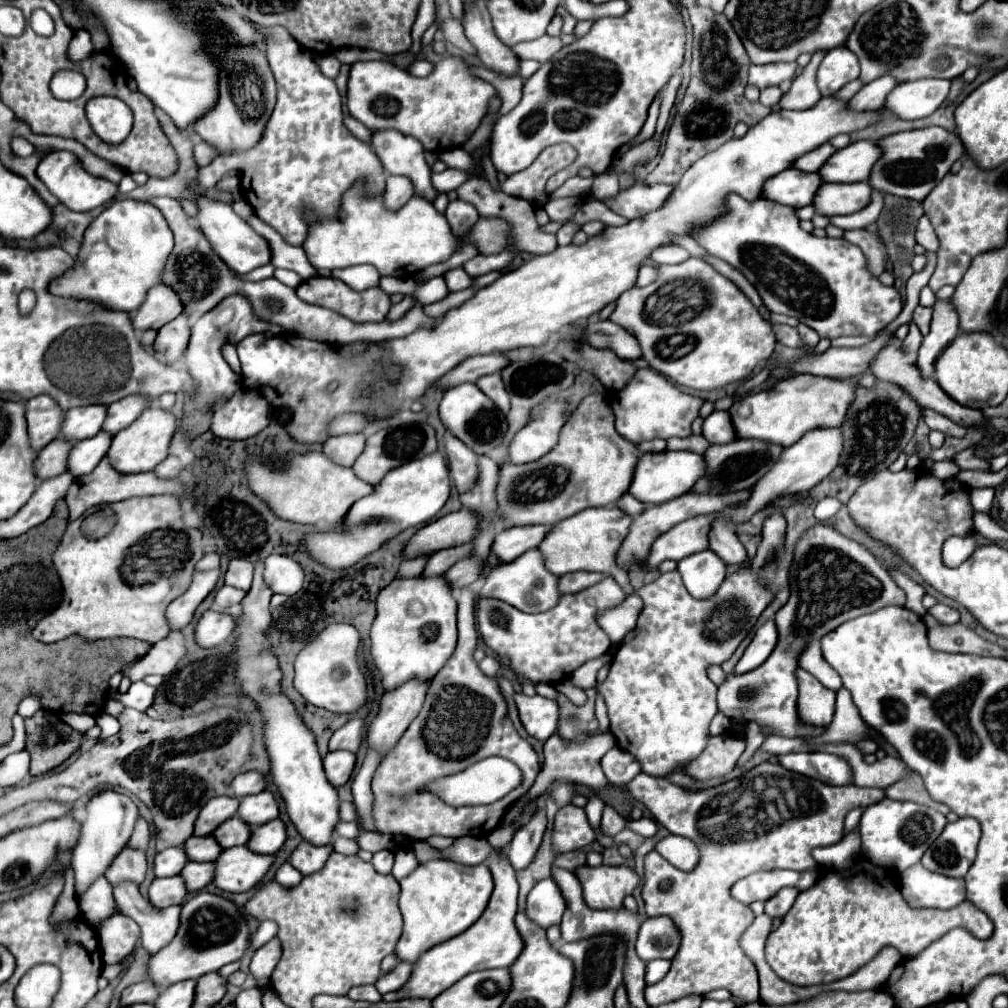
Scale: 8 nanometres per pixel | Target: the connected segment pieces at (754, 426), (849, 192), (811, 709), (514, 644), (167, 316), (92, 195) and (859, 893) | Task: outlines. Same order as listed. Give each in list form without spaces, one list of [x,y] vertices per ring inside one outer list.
[[[795,375],[779,381],[775,387],[753,393],[736,401],[729,409],[731,423],[737,439],[757,439],[775,443],[781,447],[793,445],[803,437],[803,433],[819,427],[839,427],[847,413],[847,405],[851,405],[851,397],[855,397],[857,379],[827,379],[815,375]]]
[[[825,183],[813,197],[813,207],[823,217],[849,215],[863,209],[869,203],[871,185],[861,183]]]
[[[797,669],[797,713],[801,723],[813,727],[827,727],[835,713],[835,691],[821,685],[809,671]]]
[[[607,575],[599,585],[583,589],[573,595],[561,595],[559,603],[545,613],[523,613],[503,601],[479,599],[477,629],[487,647],[497,657],[509,657],[511,669],[533,683],[561,683],[585,661],[601,657],[609,651],[611,641],[597,623],[597,615],[607,607],[617,607],[625,601],[623,589]]]
[[[155,285],[149,289],[143,305],[133,315],[133,329],[157,331],[181,313],[183,313],[183,305],[179,305],[179,297],[175,297],[175,293],[171,293],[171,289],[167,289],[165,285]]]
[[[53,151],[47,157],[43,157],[43,161],[37,167],[37,177],[47,185],[47,189],[53,195],[59,197],[59,201],[65,207],[69,207],[73,211],[97,209],[97,207],[109,203],[117,193],[117,185],[115,183],[111,183],[107,179],[101,179],[101,177],[95,177],[89,171],[85,171],[83,163],[69,151]]]
[[[859,859],[859,862],[856,861],[851,869],[825,869],[819,881],[811,889],[799,893],[797,903],[783,917],[783,923],[770,933],[765,946],[765,957],[771,969],[787,983],[793,983],[799,987],[823,985],[823,983],[831,983],[835,979],[843,979],[851,975],[853,971],[863,967],[867,961],[871,961],[871,957],[875,957],[875,953],[879,953],[887,945],[899,949],[903,957],[915,957],[923,947],[931,945],[933,941],[937,941],[939,937],[943,937],[955,927],[963,927],[979,939],[987,939],[993,933],[991,919],[971,901],[963,901],[961,905],[947,911],[915,909],[907,905],[907,901],[899,893],[897,881],[893,883],[891,879],[877,877],[875,865],[866,859]]]

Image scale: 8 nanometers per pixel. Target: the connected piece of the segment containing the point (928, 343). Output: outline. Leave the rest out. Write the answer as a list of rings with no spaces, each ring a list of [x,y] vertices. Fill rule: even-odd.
[[[937,301],[933,307],[931,333],[923,339],[917,355],[917,367],[923,379],[933,377],[933,369],[939,355],[945,351],[947,345],[951,345],[957,333],[959,333],[959,319],[955,317],[955,309],[951,309],[947,301]]]

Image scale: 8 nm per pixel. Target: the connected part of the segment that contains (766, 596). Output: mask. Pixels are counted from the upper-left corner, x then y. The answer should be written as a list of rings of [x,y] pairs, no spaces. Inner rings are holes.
[[[741,567],[723,581],[715,597],[711,597],[709,601],[693,599],[685,589],[679,571],[663,573],[657,581],[643,585],[637,593],[643,599],[643,611],[637,619],[637,627],[617,647],[609,667],[609,675],[603,683],[597,685],[597,691],[603,695],[603,701],[607,705],[611,733],[617,739],[617,745],[639,761],[643,773],[663,777],[673,773],[677,765],[695,759],[705,749],[709,723],[717,713],[717,687],[709,681],[707,667],[713,663],[721,665],[735,653],[739,643],[759,619],[761,611],[769,605],[771,591],[759,585],[757,573],[751,567]]]

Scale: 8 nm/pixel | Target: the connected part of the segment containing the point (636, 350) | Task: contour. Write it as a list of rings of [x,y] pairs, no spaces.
[[[595,319],[587,321],[585,333],[593,345],[613,349],[623,359],[639,361],[643,357],[637,339],[631,333],[627,333],[623,327],[611,323],[609,319],[607,321],[595,321]]]

